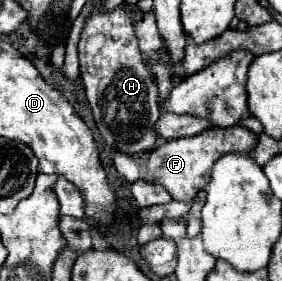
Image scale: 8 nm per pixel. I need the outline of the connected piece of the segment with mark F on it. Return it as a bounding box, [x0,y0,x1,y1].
[112,125,258,203]

